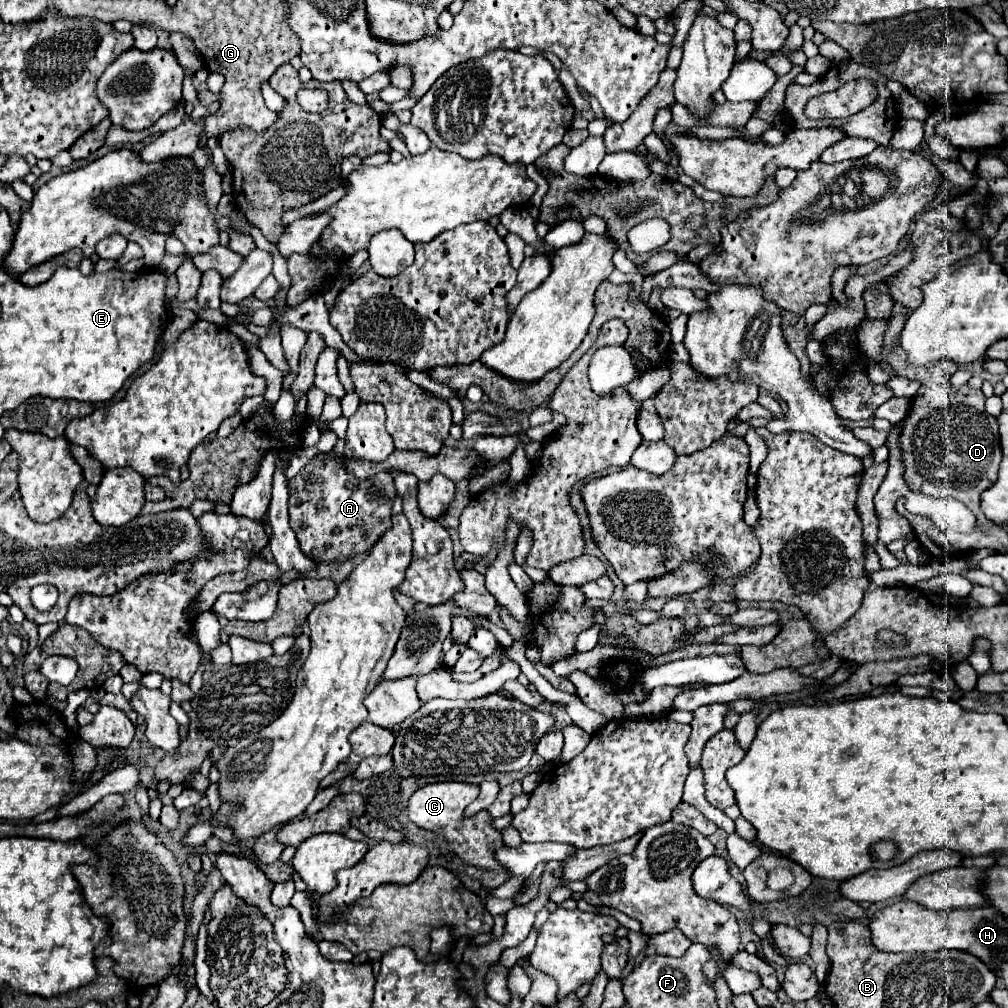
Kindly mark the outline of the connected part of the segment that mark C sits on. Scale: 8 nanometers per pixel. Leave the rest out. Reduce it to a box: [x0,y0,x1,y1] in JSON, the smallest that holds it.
[409,782,507,872]

